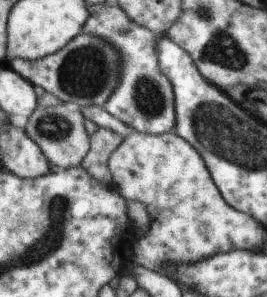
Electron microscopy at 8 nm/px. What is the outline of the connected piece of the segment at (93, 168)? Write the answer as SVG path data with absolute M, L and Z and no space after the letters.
M97 127L89 136L89 151L80 167L106 188L113 188L112 175L108 167L110 155L122 143L122 136L109 128Z

